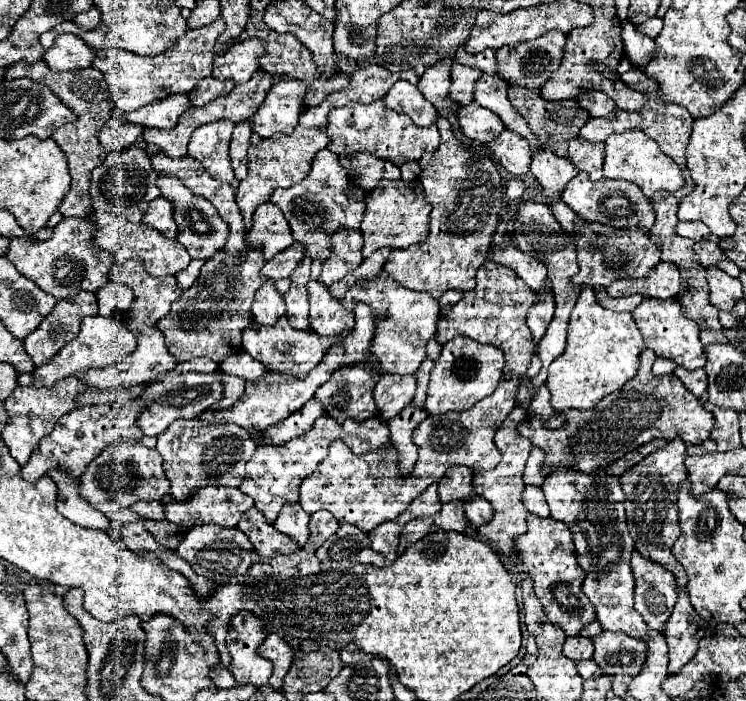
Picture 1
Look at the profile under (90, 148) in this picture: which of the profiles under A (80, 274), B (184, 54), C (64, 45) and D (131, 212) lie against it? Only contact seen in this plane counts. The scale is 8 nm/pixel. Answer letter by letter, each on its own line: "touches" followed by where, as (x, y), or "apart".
A: touches (76, 217)
B: touches (106, 84)
C: touches (63, 70)
D: touches (90, 180)

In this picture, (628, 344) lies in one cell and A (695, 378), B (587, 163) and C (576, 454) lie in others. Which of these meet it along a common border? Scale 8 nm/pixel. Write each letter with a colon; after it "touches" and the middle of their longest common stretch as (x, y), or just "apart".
A: apart
B: apart
C: touches (611, 393)

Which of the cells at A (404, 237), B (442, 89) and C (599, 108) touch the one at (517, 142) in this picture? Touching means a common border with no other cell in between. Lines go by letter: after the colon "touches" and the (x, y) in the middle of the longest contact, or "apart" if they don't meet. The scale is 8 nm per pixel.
A: apart
B: apart
C: apart

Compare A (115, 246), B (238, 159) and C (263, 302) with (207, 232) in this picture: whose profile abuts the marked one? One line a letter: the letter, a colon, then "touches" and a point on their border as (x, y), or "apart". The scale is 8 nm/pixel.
A: touches (185, 248)
B: apart
C: apart

